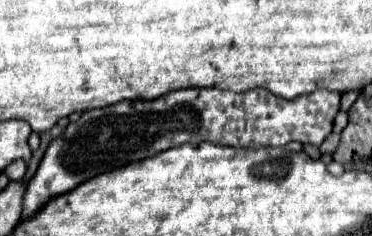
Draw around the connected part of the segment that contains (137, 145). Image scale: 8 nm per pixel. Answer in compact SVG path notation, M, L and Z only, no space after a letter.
M189 88L169 92L155 100L129 100L107 108L87 110L45 150L45 156L25 192L23 216L35 214L49 198L73 190L91 176L123 166L123 160L125 164L137 162L181 144L213 142L219 146L257 150L265 146L285 146L287 142L297 140L301 144L309 142L321 146L321 142L331 134L335 114L339 112L339 98L339 92L329 90L315 90L285 100L265 88L239 94L217 88Z

